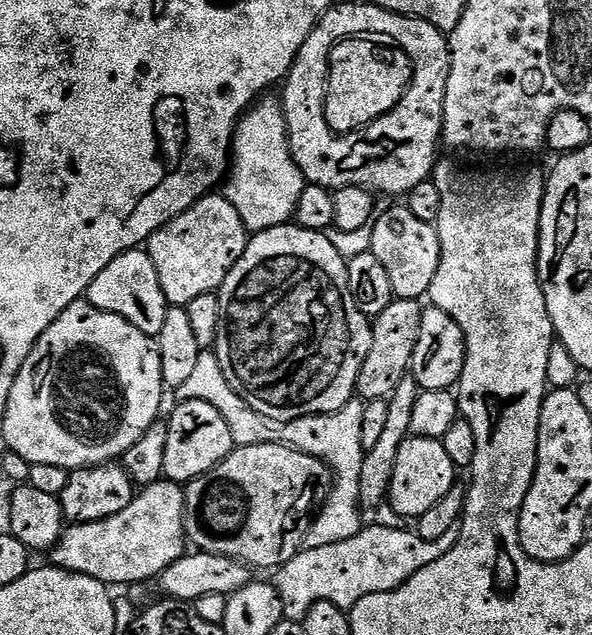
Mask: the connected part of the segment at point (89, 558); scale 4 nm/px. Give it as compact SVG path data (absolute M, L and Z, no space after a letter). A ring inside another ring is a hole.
M160 481L146 484L136 494L134 501L125 505L125 509L121 509L121 513L113 513L113 517L105 517L101 521L68 526L57 545L50 550L50 562L65 571L81 573L85 577L93 577L108 585L130 585L158 580L163 571L169 569L169 565L173 565L173 561L177 561L189 547L183 524L184 494L184 488L178 483Z

